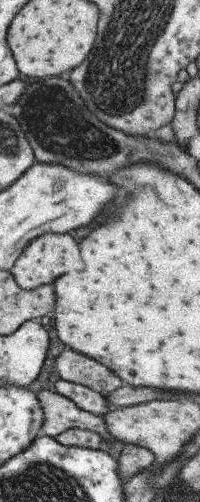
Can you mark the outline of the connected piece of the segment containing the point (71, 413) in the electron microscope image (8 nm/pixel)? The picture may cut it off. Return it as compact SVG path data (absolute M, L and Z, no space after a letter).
M50 387L35 392L43 419L39 432L54 438L66 429L86 429L97 432L101 438L114 440L105 429L103 420L98 415L80 410L71 400L60 396Z

